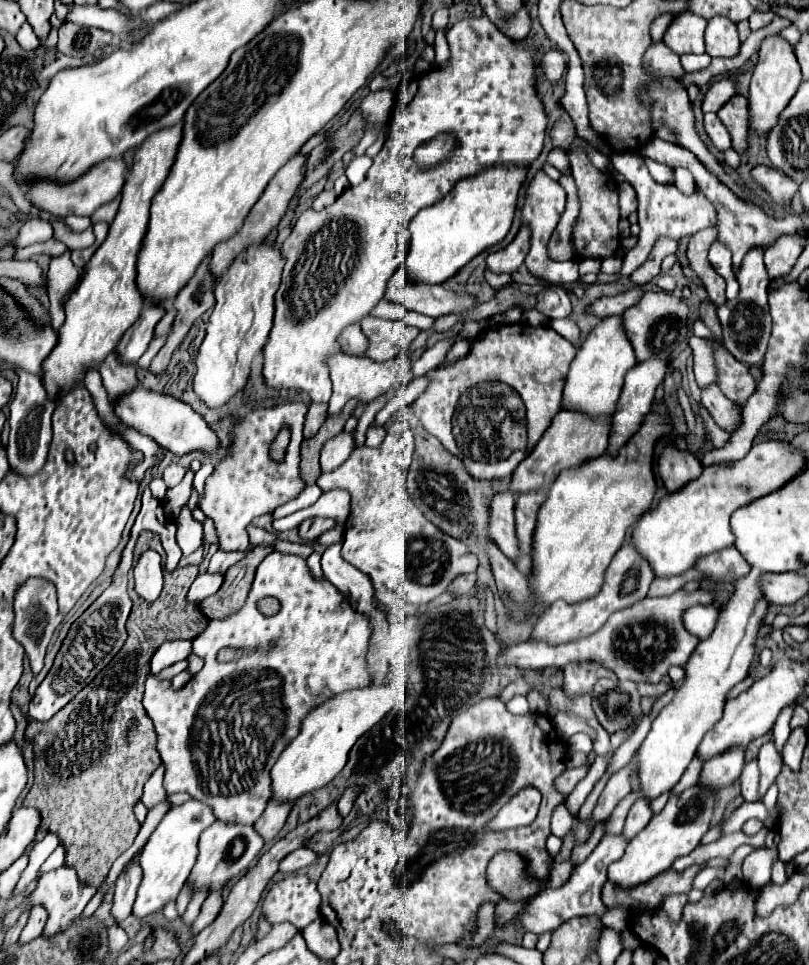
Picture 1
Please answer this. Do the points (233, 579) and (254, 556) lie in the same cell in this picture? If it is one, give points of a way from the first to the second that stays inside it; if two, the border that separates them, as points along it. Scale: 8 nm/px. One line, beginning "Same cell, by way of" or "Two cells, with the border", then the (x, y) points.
Same cell, by way of (231, 576)

